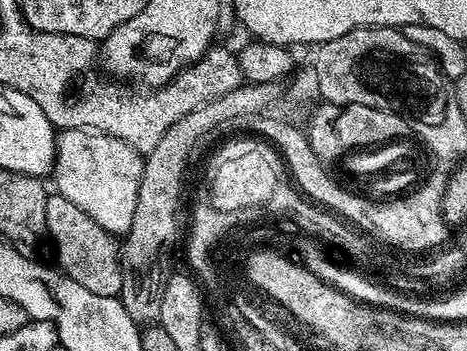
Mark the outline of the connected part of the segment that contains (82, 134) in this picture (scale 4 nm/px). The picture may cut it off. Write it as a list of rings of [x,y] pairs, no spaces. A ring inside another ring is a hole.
[[[70,127],[56,138],[56,192],[71,199],[79,211],[87,211],[87,215],[91,215],[91,219],[108,233],[124,235],[129,232],[135,219],[135,205],[144,171],[145,157],[138,149],[109,133]]]

